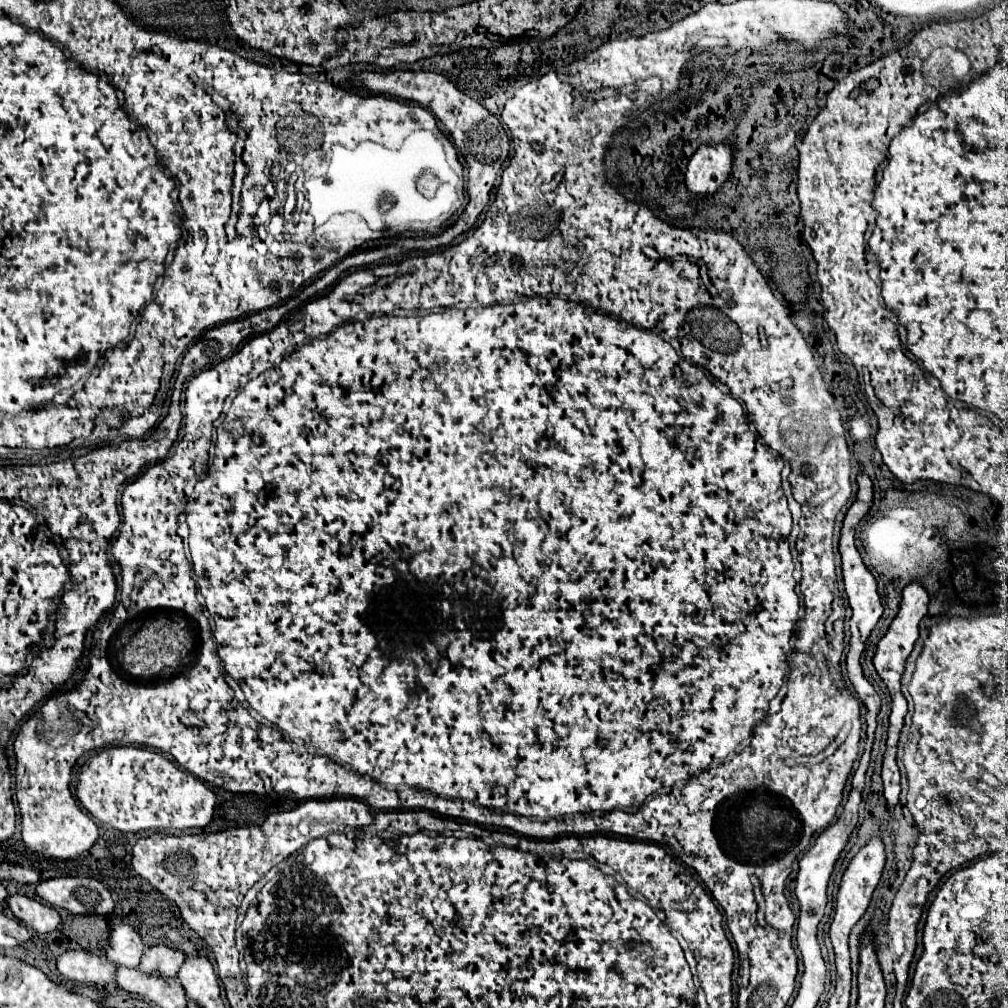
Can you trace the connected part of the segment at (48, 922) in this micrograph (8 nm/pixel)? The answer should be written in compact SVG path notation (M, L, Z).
M13 894L7 898L7 904L9 904L11 912L15 914L15 918L19 918L25 926L33 928L35 932L49 934L49 932L55 932L61 924L61 916L55 908L45 906L27 896Z

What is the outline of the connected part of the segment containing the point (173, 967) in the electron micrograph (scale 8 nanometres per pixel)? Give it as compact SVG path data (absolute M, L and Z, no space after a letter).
M151 946L145 950L139 970L143 974L159 974L167 978L175 978L181 964L185 962L185 954L167 946Z

